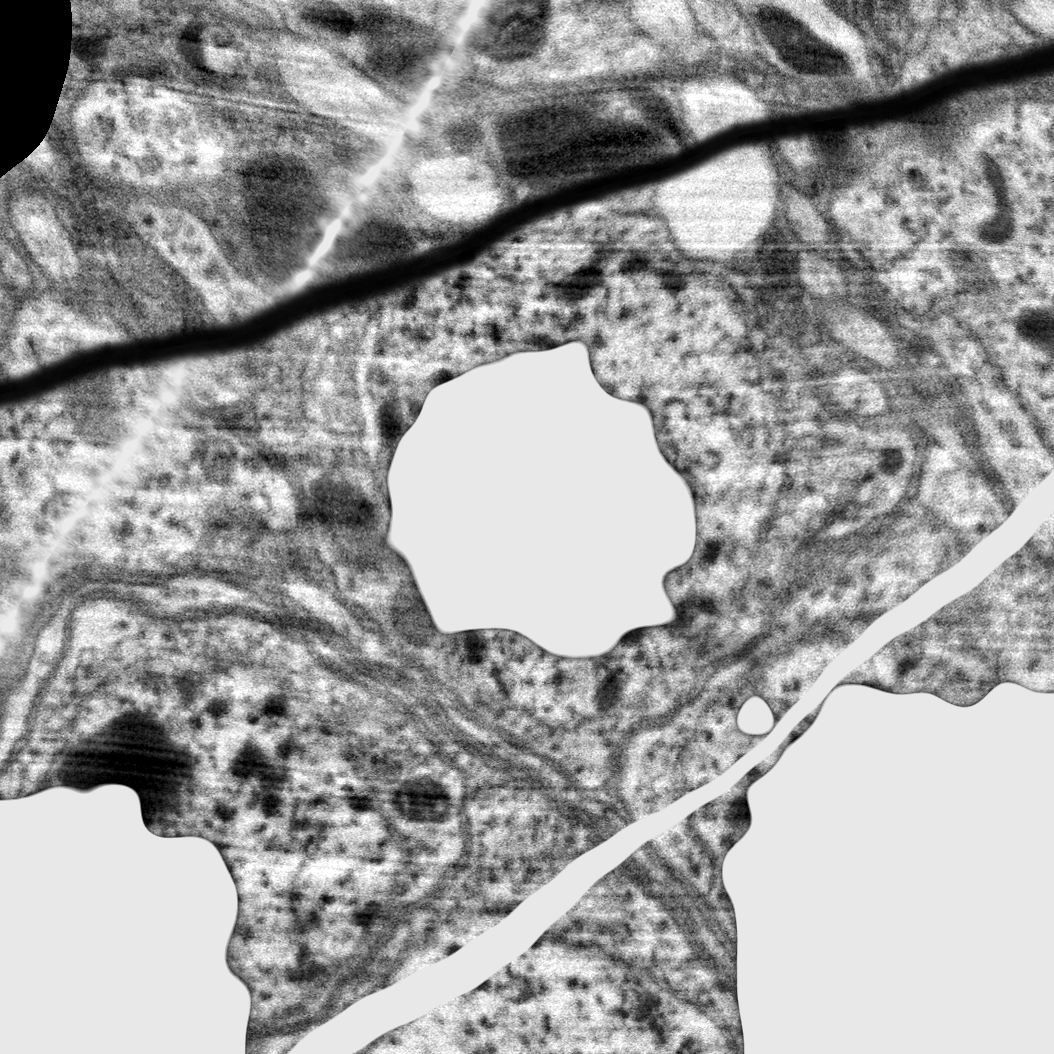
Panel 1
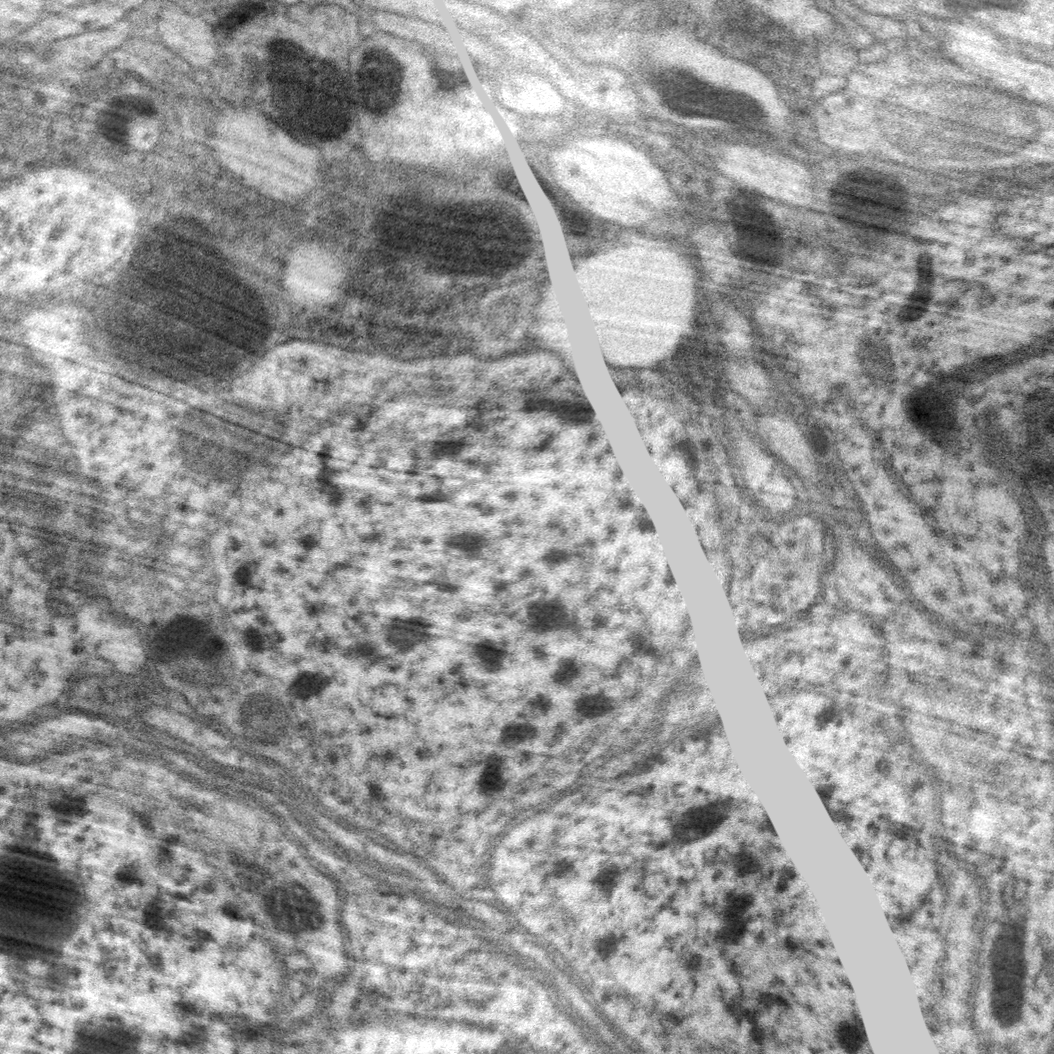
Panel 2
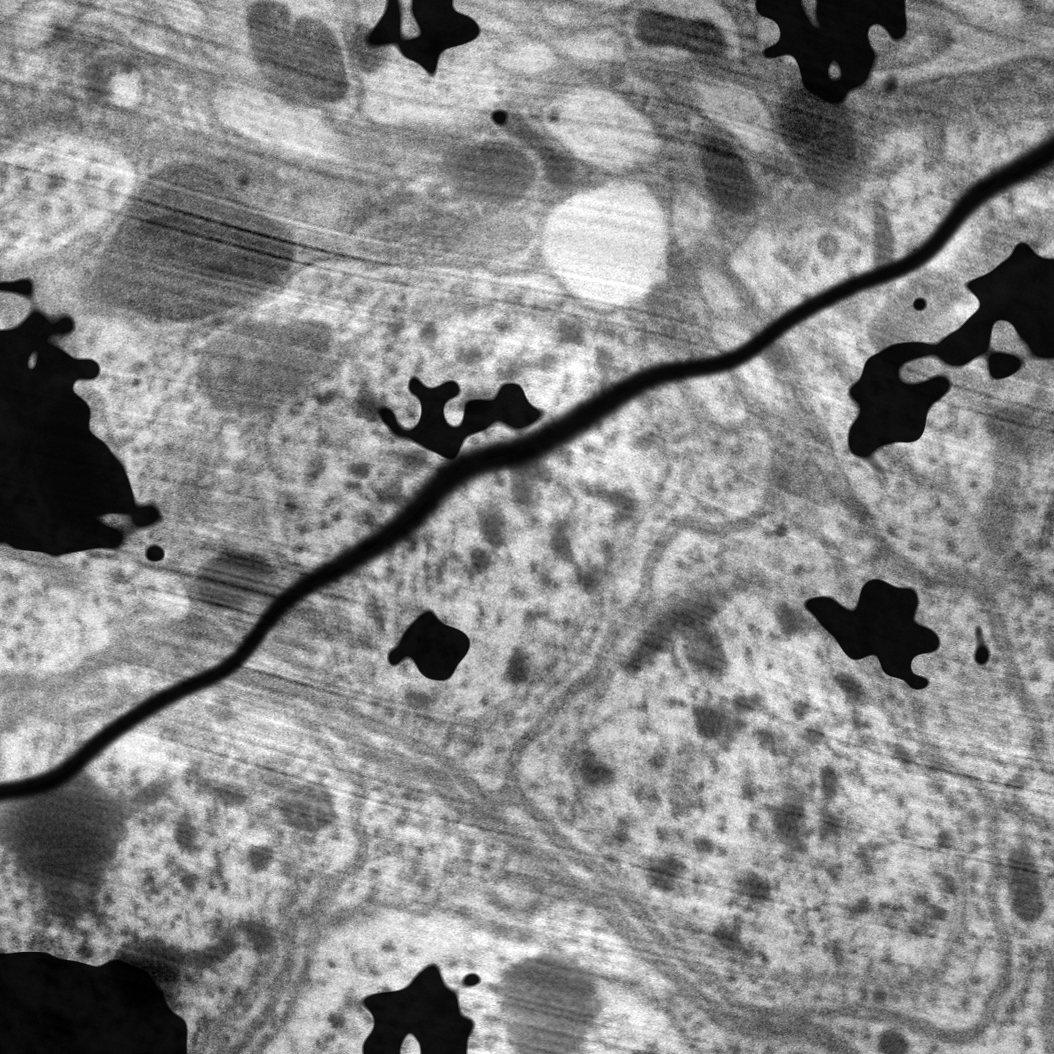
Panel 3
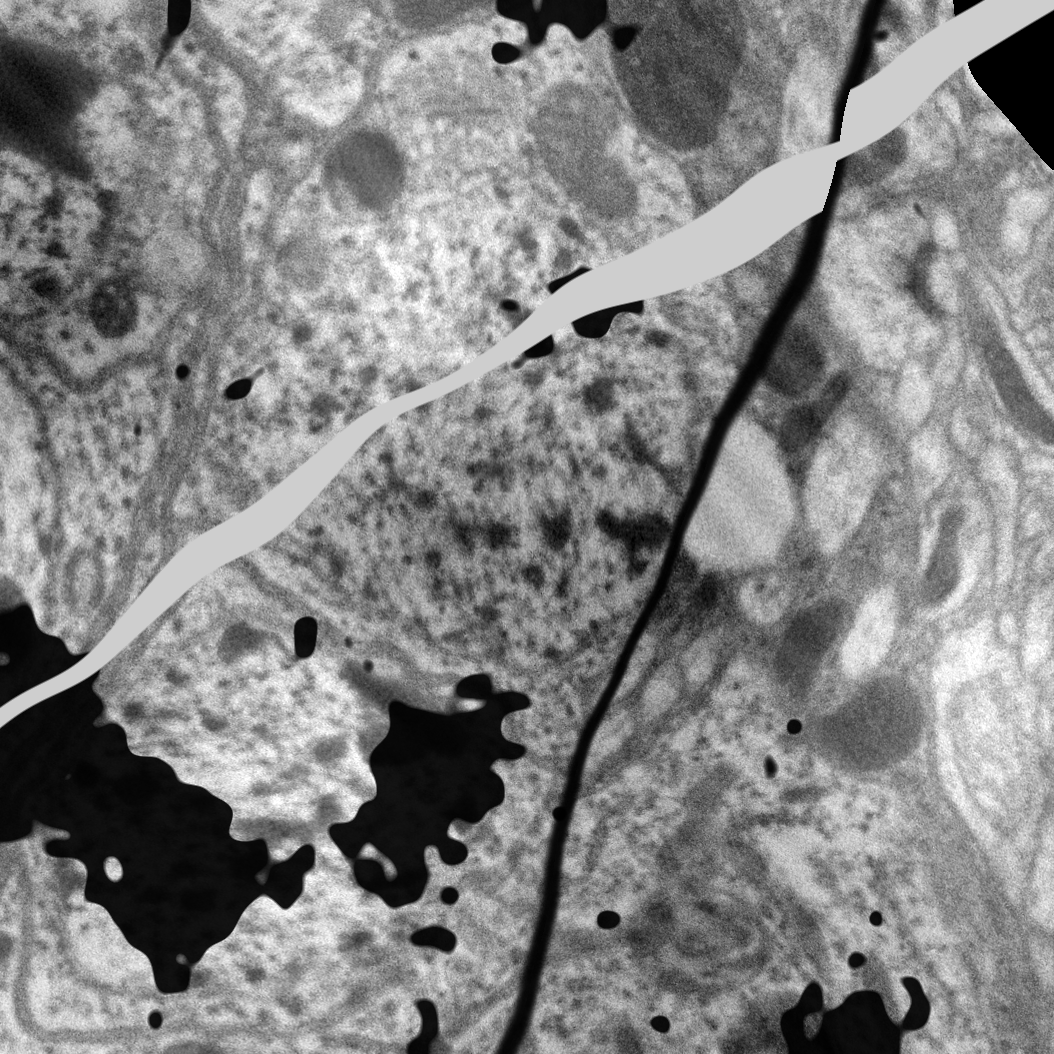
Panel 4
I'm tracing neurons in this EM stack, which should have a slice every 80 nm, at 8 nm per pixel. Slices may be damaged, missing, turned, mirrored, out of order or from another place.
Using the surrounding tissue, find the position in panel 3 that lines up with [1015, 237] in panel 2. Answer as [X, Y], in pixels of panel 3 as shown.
[956, 168]

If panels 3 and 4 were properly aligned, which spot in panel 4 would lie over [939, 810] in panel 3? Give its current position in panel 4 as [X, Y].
[302, 969]

